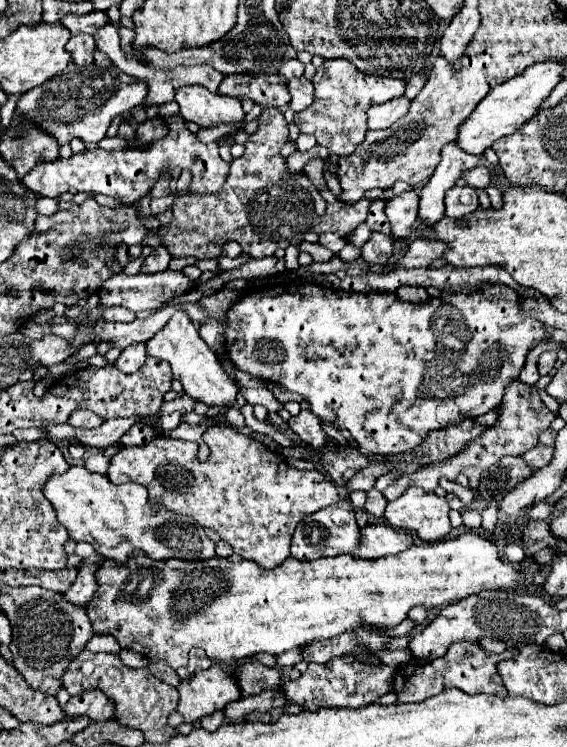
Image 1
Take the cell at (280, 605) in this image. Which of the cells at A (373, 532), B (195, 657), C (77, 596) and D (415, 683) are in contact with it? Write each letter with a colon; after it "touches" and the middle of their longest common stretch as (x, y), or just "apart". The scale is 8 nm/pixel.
A: touches (383, 556)
B: touches (202, 650)
C: touches (96, 587)
D: apart

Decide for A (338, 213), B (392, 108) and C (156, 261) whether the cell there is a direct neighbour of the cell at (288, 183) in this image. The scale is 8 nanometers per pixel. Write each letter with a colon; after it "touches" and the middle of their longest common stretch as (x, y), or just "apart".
A: touches (320, 217)
B: apart
C: touches (167, 249)

